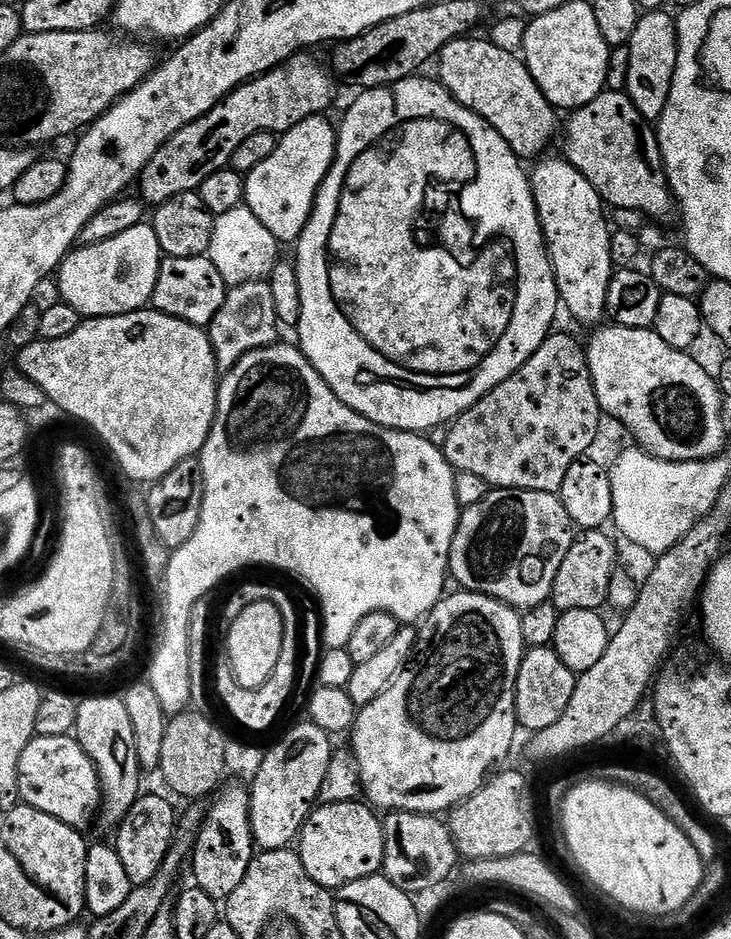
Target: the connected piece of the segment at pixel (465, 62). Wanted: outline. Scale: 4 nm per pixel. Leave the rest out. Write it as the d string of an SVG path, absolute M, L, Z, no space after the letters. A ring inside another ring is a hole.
M488 38L468 39L452 40L440 51L440 83L455 100L462 102L462 106L471 108L487 124L494 126L516 156L539 157L539 152L551 142L556 132L557 109L543 96L519 55L500 50Z

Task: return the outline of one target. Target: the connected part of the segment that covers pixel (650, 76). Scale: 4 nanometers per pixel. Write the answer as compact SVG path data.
M667 10L645 11L637 22L637 29L627 43L630 50L629 76L627 82L628 97L634 106L649 122L659 121L666 110L666 102L670 102L670 90L674 86L674 70L678 66L678 34L676 33L676 16Z

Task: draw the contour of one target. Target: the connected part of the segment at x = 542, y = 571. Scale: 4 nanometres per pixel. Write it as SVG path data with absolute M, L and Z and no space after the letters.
M497 488L489 493L481 504L467 505L461 511L448 563L451 579L457 580L463 591L481 592L517 610L547 605L554 578L558 578L558 566L562 566L562 558L566 558L574 539L574 525L566 506L554 492Z

